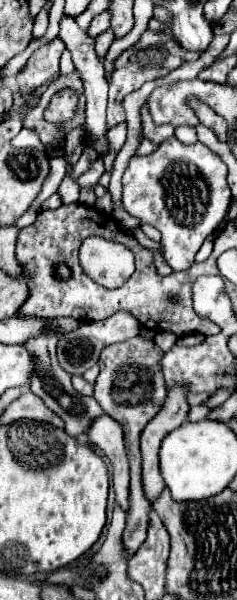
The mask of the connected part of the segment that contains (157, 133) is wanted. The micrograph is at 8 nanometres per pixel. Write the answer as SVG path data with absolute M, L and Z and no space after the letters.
M142 108L142 124L144 124L144 138L148 138L148 140L152 140L156 144L160 144L166 138L174 136L174 128L172 126L168 126L168 124L156 126L152 122L152 118L148 118L148 110L144 110L144 108Z

